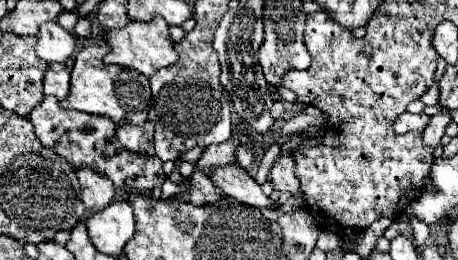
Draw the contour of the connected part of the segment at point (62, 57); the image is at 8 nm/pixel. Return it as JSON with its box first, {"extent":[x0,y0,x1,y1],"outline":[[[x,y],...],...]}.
{"extent":[35,23,75,63],"outline":[[[45,23],[39,29],[35,51],[47,63],[63,63],[75,51],[75,37],[57,23]]]}

